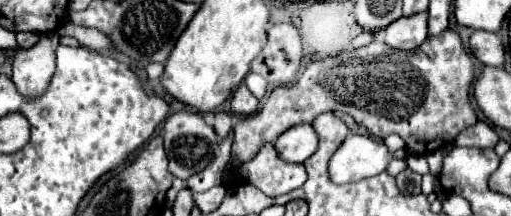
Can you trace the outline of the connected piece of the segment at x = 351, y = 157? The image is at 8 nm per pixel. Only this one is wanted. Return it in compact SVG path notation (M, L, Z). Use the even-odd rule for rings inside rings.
M351 133L329 161L329 177L333 183L351 183L373 177L383 173L393 157L403 159L405 155L403 149L391 155L383 141Z

